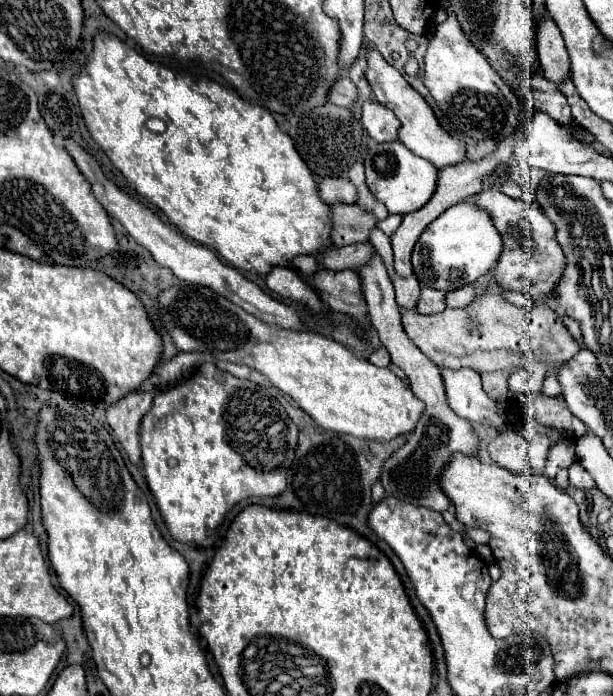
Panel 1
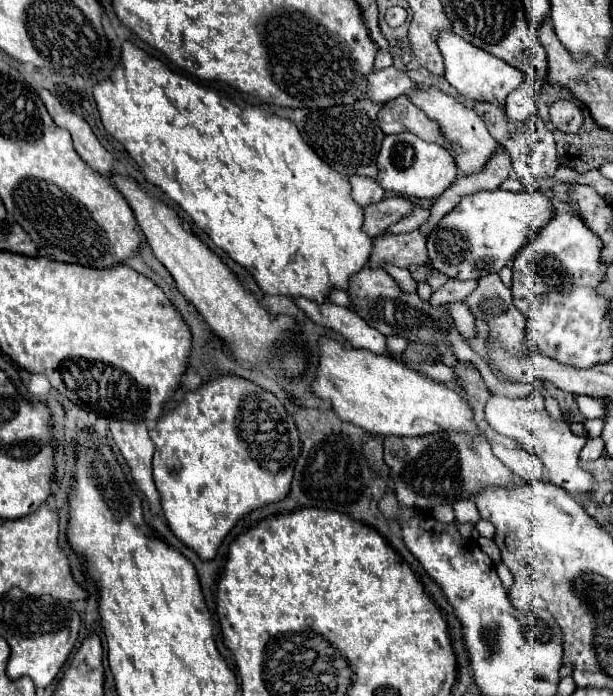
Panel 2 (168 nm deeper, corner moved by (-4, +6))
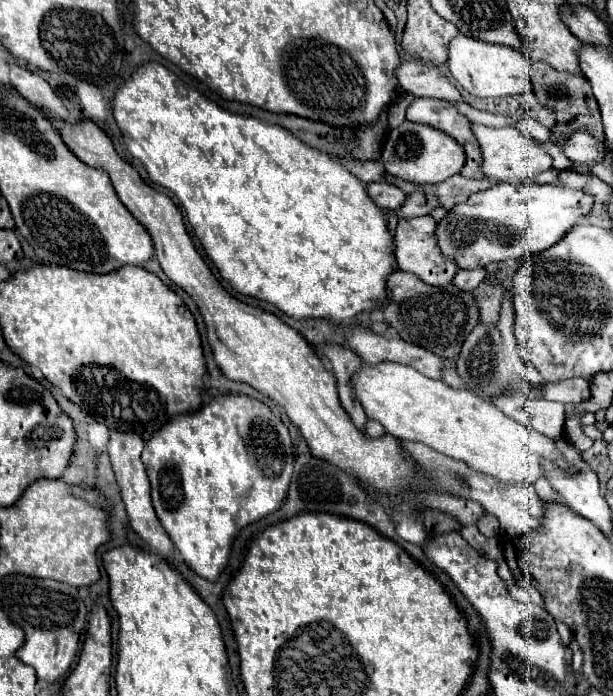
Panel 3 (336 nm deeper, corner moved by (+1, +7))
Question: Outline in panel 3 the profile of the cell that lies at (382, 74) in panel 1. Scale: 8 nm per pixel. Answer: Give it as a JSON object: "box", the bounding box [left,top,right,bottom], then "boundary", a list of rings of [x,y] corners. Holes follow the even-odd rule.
{"box":[471,124,551,182],"boundary":[[[471,124],[471,130],[483,152],[483,162],[479,168],[487,178],[495,182],[527,182],[551,168],[551,156],[539,148],[539,142],[531,136],[515,132],[515,128],[489,128]]]}

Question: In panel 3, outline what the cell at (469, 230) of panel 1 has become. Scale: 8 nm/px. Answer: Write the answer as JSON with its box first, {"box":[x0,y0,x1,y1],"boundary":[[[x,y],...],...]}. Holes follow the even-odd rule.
{"box":[437,182,593,270],"boundary":[[[523,182],[523,184],[497,184],[485,192],[471,194],[467,202],[457,204],[453,210],[447,212],[443,220],[437,222],[437,244],[441,248],[441,254],[453,260],[461,270],[473,270],[473,268],[485,268],[491,262],[503,262],[503,260],[519,260],[523,256],[541,252],[543,248],[549,248],[555,244],[567,228],[573,228],[577,220],[591,210],[591,200],[593,196],[581,190],[573,188],[563,188],[555,184],[533,184],[533,182]]]}

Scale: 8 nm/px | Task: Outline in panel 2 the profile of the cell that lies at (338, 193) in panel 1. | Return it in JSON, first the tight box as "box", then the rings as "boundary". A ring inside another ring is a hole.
{"box":[350,177,386,207],"boundary":[[[350,177],[350,185],[352,185],[352,199],[356,199],[356,203],[362,207],[378,203],[386,197],[386,191],[380,187],[380,183],[370,177]]]}

